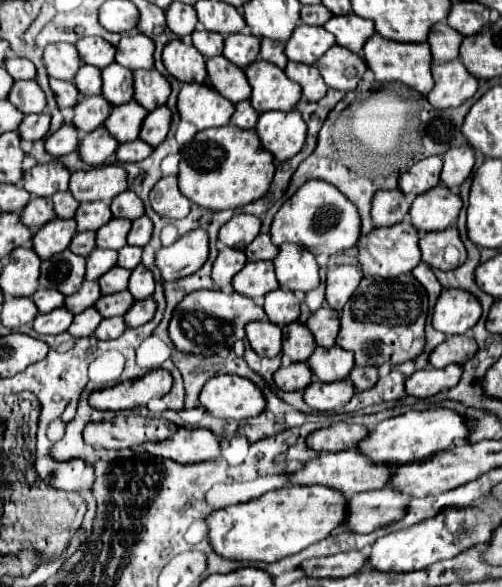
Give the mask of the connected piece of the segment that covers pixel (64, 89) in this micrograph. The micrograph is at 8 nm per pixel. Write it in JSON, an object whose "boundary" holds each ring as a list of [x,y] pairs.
{"boundary":[[[48,78],[50,82],[50,88],[54,92],[54,98],[56,98],[56,104],[58,108],[70,108],[78,102],[78,90],[74,88],[72,82],[64,82],[64,80],[54,80],[54,78]]]}

